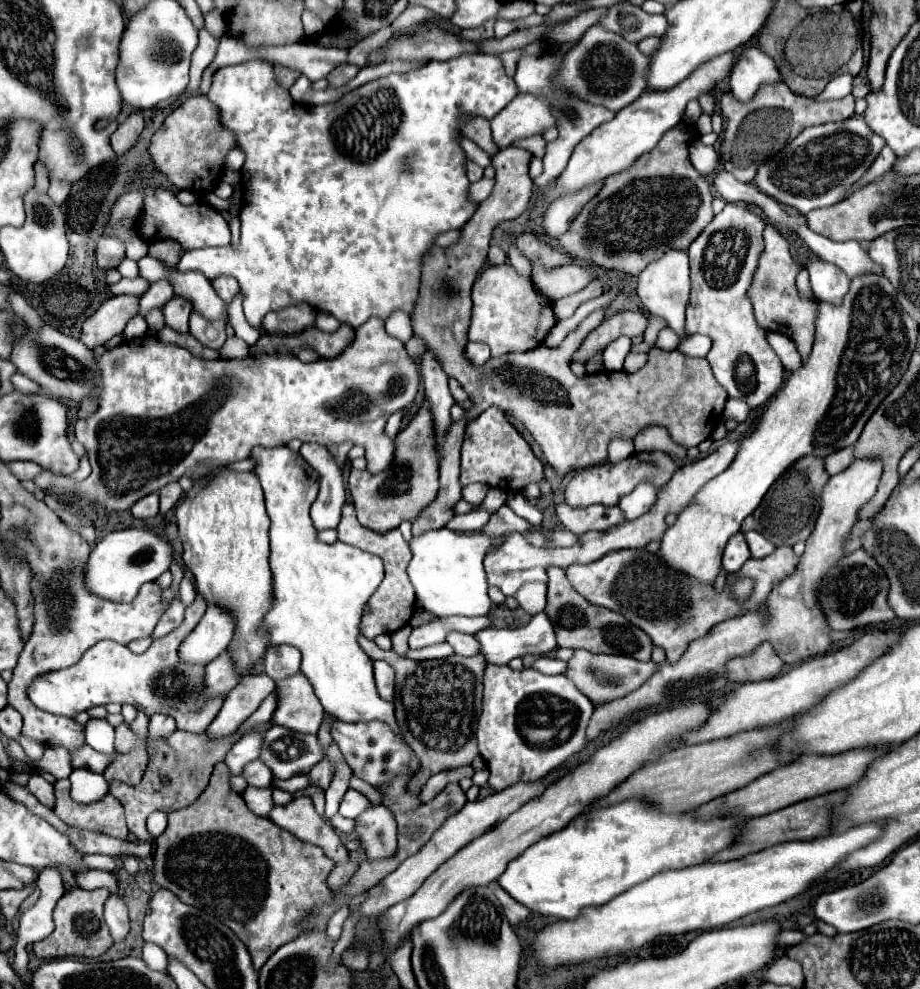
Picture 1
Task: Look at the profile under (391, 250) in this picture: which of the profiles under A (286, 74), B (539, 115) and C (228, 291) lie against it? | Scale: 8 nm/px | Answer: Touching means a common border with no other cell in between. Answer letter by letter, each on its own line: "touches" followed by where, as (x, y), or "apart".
A: touches (277, 81)
B: touches (503, 108)
C: touches (228, 275)

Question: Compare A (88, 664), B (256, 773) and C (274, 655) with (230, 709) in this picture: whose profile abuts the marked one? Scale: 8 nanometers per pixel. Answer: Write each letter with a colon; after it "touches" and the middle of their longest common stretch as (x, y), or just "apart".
A: touches (216, 715)
B: apart
C: touches (268, 675)

